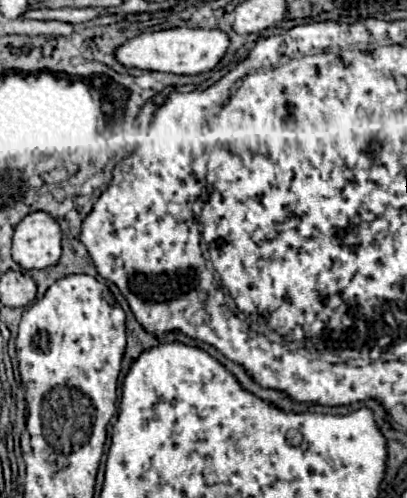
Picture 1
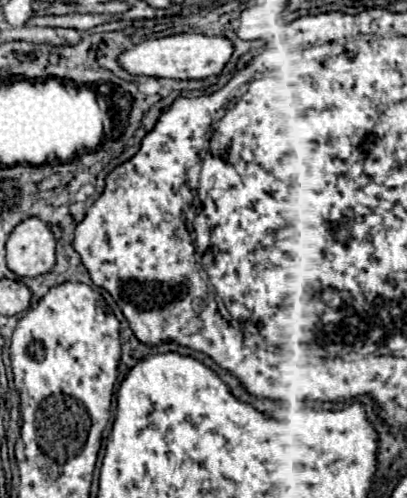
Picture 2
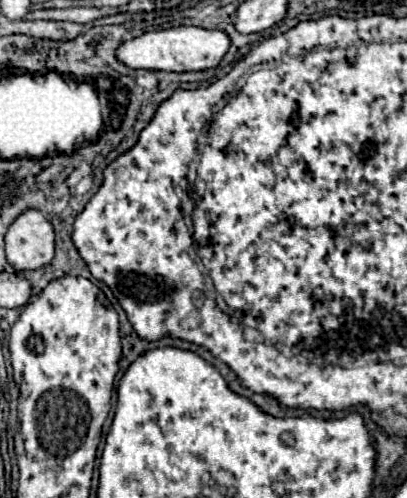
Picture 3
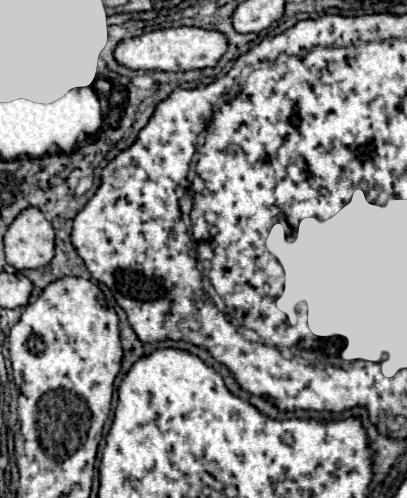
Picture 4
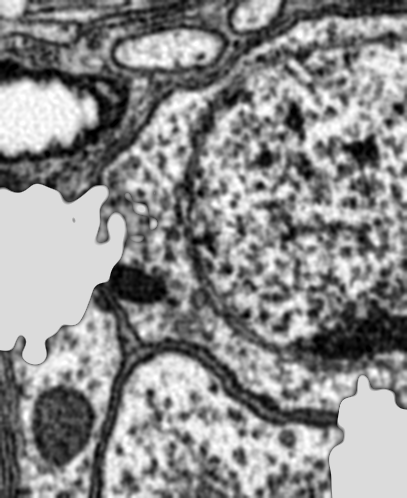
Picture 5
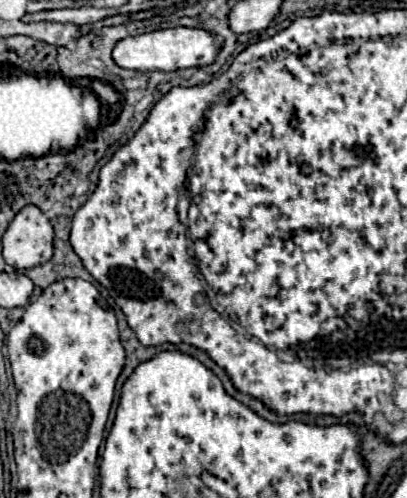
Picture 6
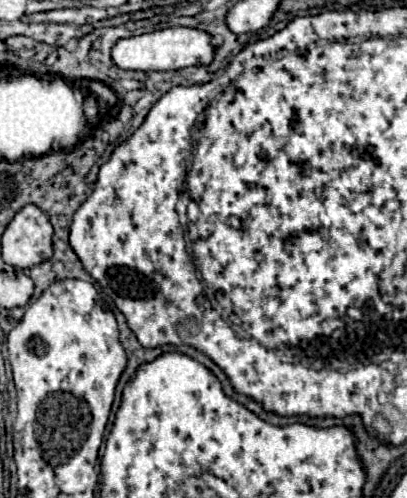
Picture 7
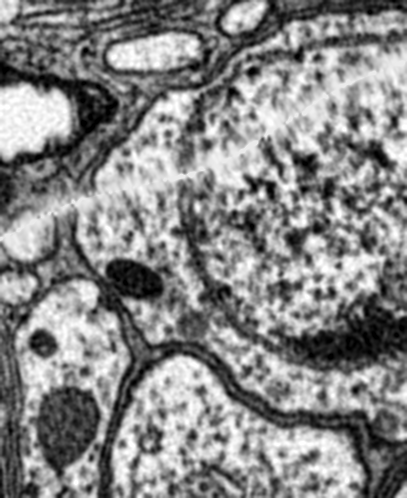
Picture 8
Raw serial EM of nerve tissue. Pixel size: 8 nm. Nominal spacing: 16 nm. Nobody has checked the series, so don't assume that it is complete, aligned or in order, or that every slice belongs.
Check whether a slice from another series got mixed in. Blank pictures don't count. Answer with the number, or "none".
none

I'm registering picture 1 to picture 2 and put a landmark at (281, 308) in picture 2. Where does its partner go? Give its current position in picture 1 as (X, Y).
(284, 300)

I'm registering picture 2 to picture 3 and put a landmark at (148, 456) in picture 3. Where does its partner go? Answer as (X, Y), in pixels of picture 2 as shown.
(148, 463)

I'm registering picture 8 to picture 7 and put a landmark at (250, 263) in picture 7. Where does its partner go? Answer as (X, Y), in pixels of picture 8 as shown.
(255, 260)

